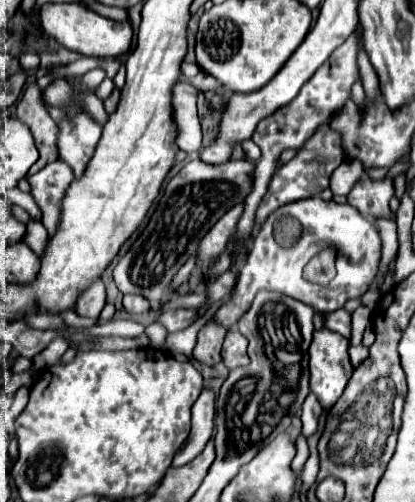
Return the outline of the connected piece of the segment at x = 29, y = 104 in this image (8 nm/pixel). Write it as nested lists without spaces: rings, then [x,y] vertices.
[[[35,81],[27,85],[23,99],[17,103],[17,117],[31,129],[41,153],[33,169],[29,169],[29,175],[33,175],[57,159],[57,125],[41,105],[41,89]]]

